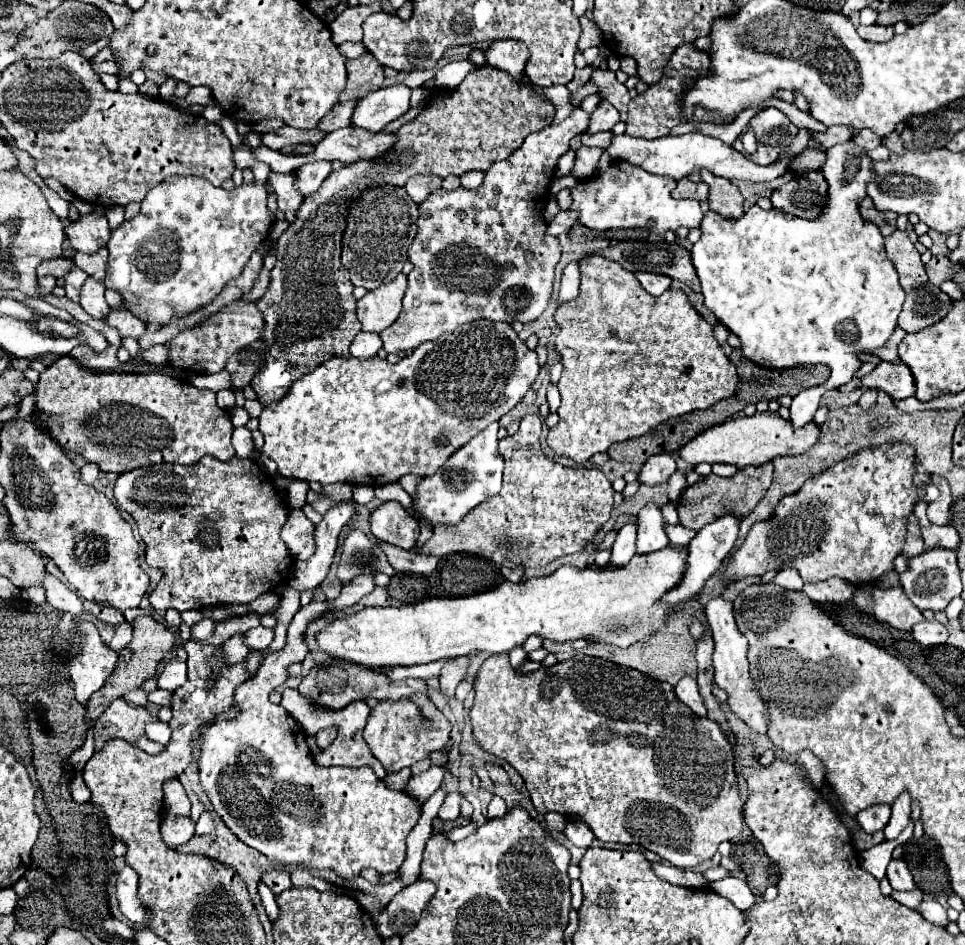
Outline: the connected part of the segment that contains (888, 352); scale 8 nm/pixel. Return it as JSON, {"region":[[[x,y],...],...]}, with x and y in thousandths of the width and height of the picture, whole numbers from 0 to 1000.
{"region":[[[930,347],[927,351],[925,351],[925,356],[919,360],[919,364],[915,366],[915,368],[911,368],[907,375],[911,377],[911,379],[915,379],[915,381],[923,381],[923,383],[932,383],[932,377],[930,377],[930,366],[932,366],[932,360],[938,356],[938,351],[934,349],[934,347]]]}

